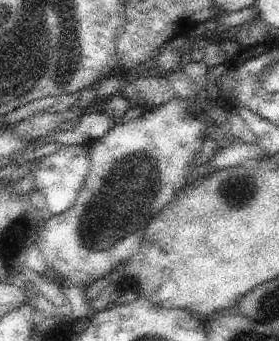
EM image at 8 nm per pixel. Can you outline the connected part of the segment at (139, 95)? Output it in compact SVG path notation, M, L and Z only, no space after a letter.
M147 76L135 79L122 88L123 96L131 102L131 108L141 106L160 107L168 103L178 94L169 84L169 80L161 76Z

